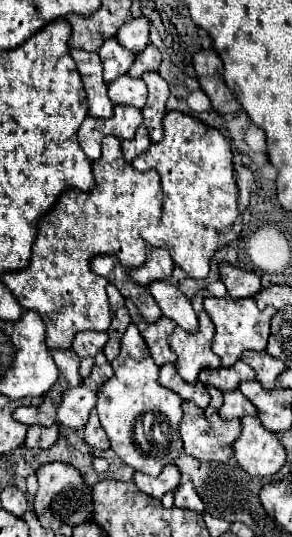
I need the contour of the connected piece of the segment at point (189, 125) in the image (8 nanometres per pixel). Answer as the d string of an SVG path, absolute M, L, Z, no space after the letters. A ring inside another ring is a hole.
M169 111L163 129L165 137L131 163L135 169L157 169L163 187L161 221L143 229L141 237L153 247L167 249L173 263L189 277L205 279L211 255L241 231L231 145L215 127L181 111Z

